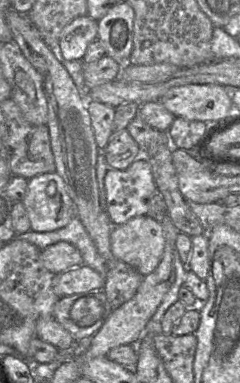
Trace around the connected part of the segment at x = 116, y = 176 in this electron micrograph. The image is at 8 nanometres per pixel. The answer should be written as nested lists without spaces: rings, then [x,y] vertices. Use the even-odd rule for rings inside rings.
[[[135,160],[126,169],[109,169],[104,178],[106,212],[114,226],[147,215],[149,201],[157,187],[151,165]]]

